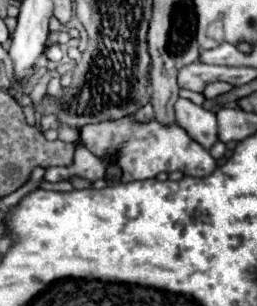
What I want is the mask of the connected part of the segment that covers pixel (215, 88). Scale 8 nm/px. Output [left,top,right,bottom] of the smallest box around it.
[204,82,234,98]

